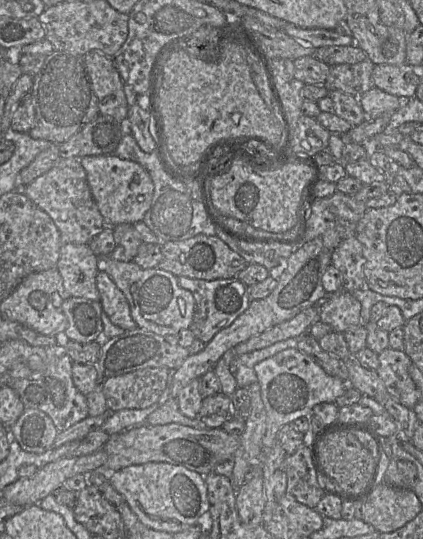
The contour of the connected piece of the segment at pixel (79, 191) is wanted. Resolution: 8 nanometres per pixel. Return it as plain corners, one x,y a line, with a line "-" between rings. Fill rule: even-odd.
81,158
60,159
52,169
20,189
53,220
60,232
61,246
68,243
89,244
107,226
92,197

